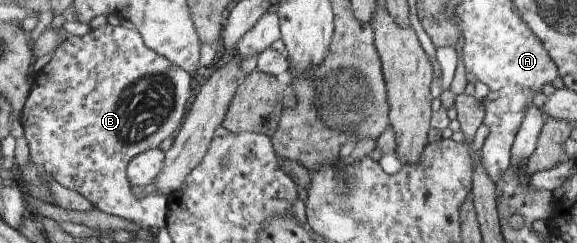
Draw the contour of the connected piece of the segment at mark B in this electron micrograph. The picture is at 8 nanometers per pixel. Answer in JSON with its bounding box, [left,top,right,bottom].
[20,21,194,226]

